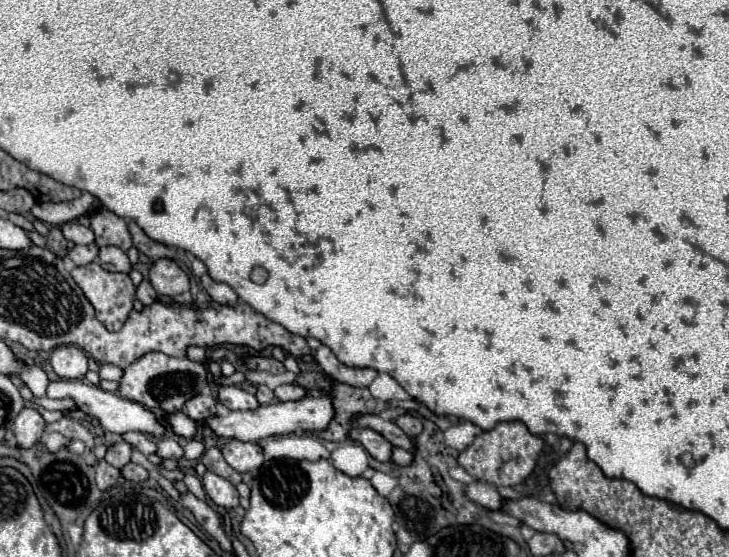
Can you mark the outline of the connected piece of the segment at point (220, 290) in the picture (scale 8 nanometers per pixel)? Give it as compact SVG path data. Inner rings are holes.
M208 274L202 276L202 286L210 294L210 298L222 306L232 306L238 302L238 294L228 284L218 284Z

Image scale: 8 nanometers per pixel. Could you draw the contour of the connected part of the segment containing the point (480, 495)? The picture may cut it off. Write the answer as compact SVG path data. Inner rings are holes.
M472 482L472 484L464 486L464 494L486 510L500 510L504 504L504 498L498 494L496 486L488 484L488 482Z

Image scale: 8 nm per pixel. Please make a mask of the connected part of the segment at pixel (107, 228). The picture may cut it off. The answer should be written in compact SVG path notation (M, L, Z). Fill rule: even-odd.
M100 210L90 216L92 232L96 234L96 244L102 246L118 246L122 250L132 248L132 238L126 228L126 222L118 218L110 210Z

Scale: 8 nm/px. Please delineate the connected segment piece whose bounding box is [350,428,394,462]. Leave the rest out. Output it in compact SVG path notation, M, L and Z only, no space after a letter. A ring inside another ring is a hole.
M352 428L350 438L360 442L372 458L376 458L378 462L390 462L392 460L392 444L376 430L372 428Z

